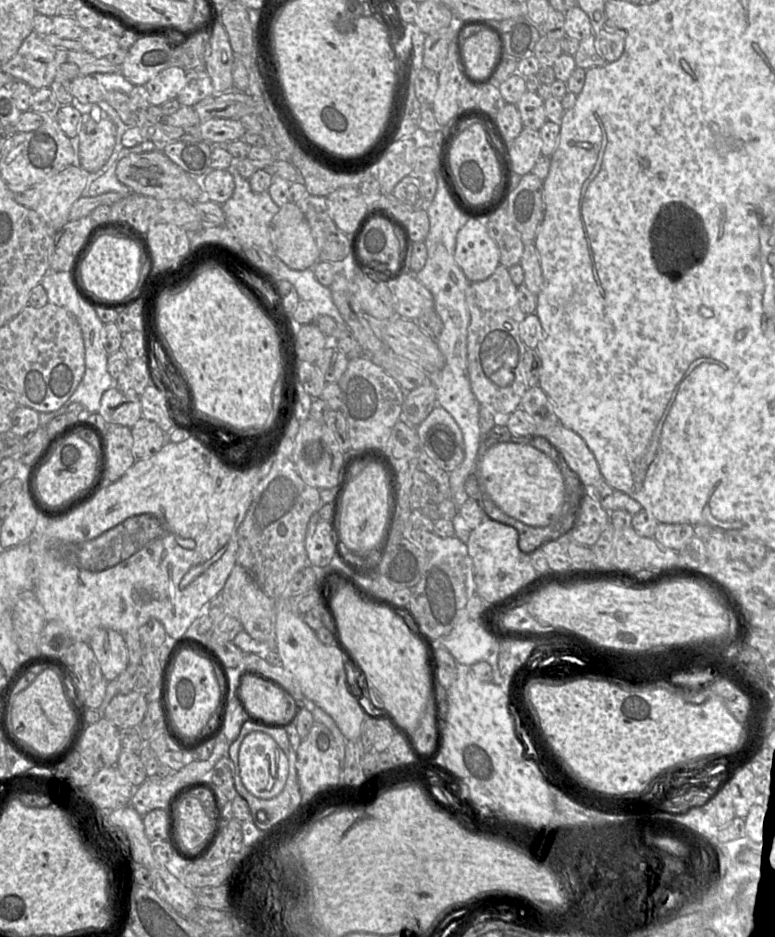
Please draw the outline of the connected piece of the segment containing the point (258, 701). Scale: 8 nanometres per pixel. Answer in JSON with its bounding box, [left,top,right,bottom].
[236,673,293,720]

